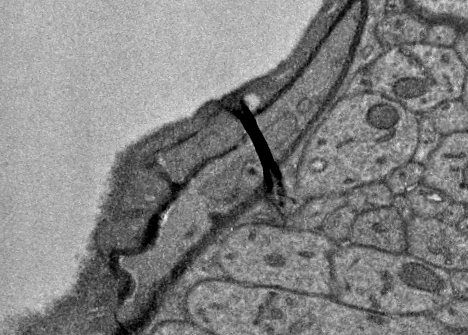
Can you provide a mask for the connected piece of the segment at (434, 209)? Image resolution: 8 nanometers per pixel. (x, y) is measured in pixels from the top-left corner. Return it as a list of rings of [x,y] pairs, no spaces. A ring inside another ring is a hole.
[[[420,182],[409,189],[405,196],[415,215],[440,217],[452,203],[442,192]]]

